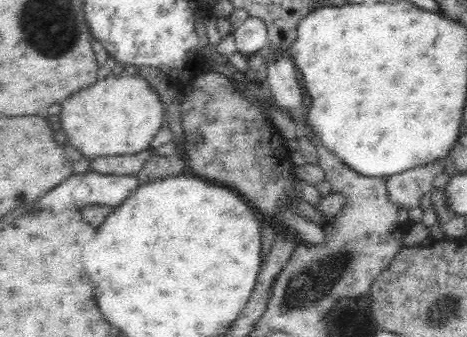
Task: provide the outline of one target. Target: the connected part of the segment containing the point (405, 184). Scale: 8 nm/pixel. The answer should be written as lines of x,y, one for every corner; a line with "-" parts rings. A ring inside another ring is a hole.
437,161
389,176
387,180
391,200
399,206
407,206
407,209
417,207
421,197
434,188
435,177
443,173
441,162
447,161

